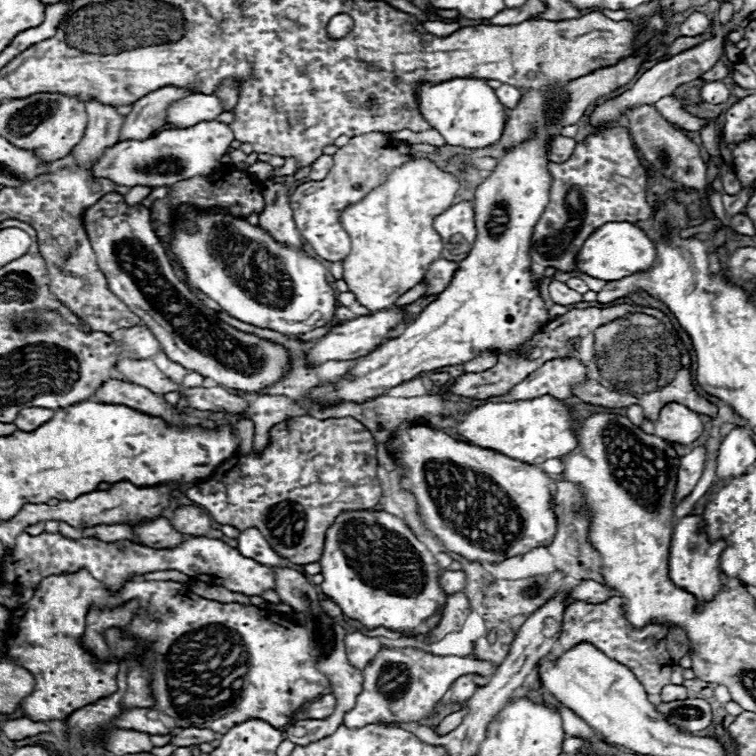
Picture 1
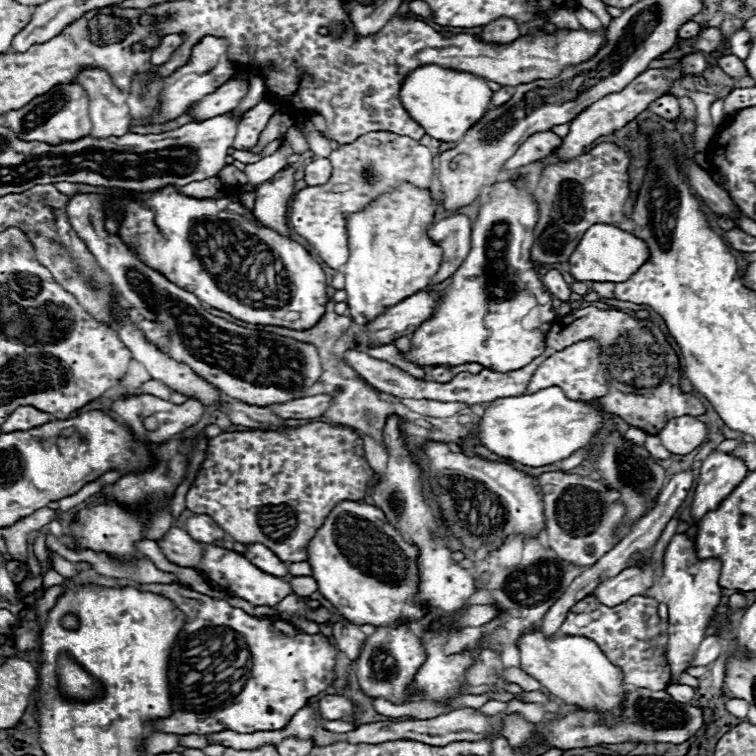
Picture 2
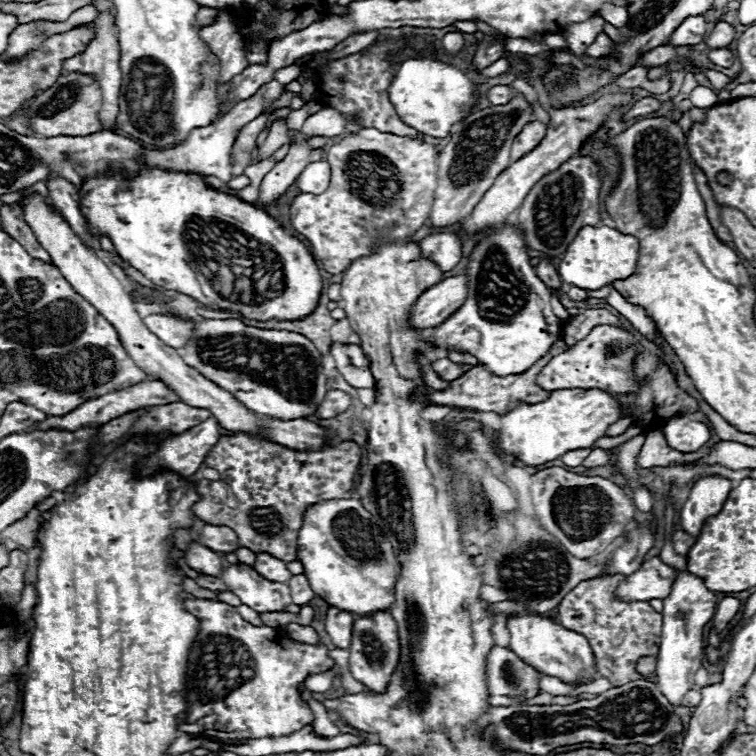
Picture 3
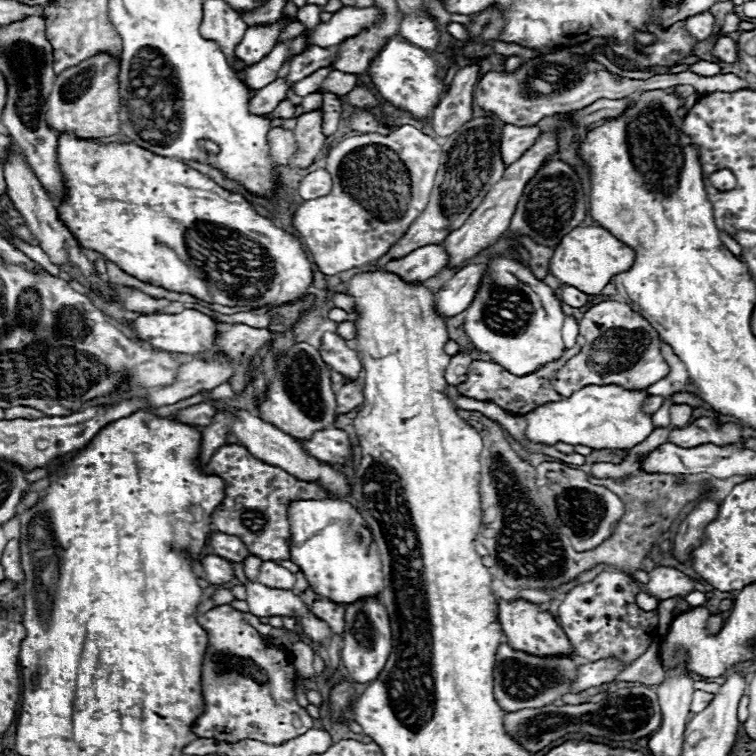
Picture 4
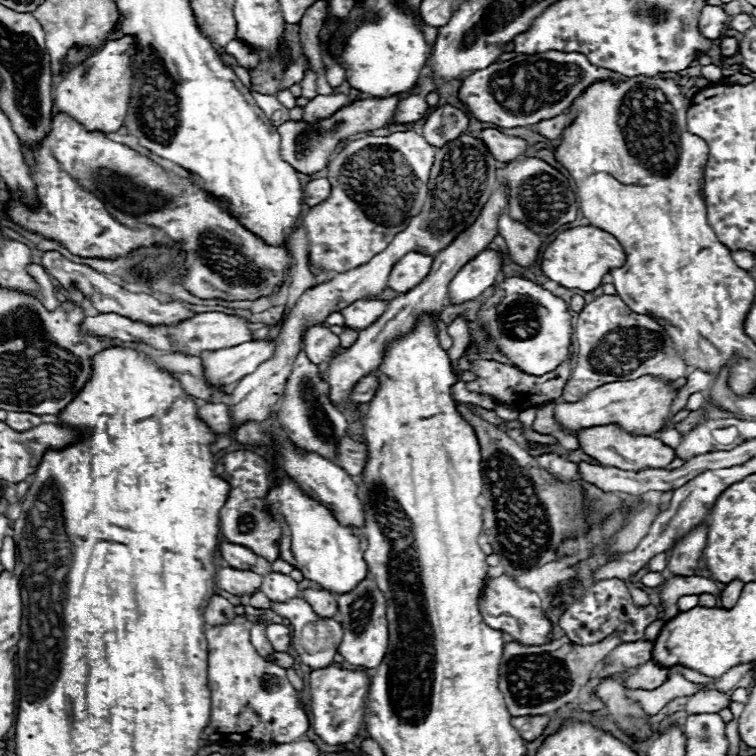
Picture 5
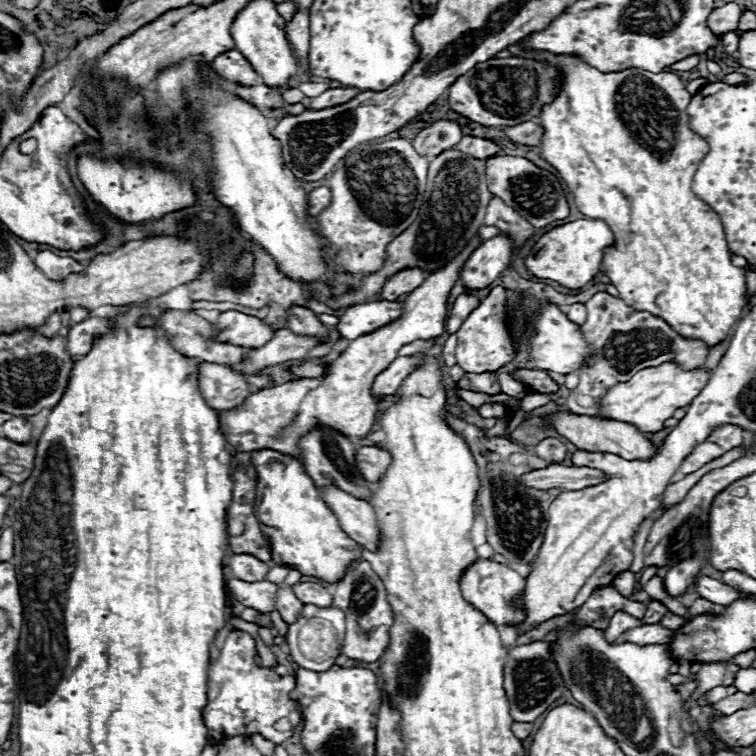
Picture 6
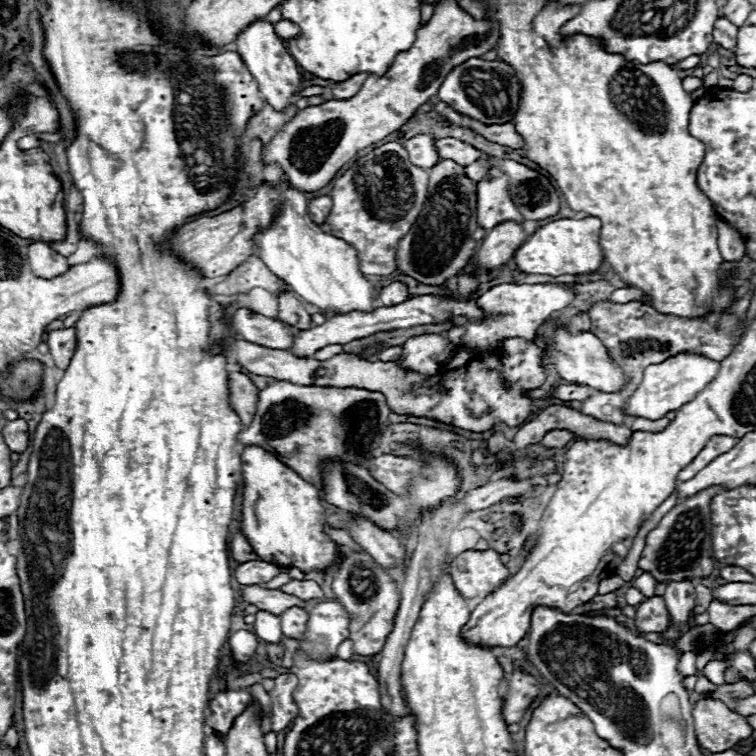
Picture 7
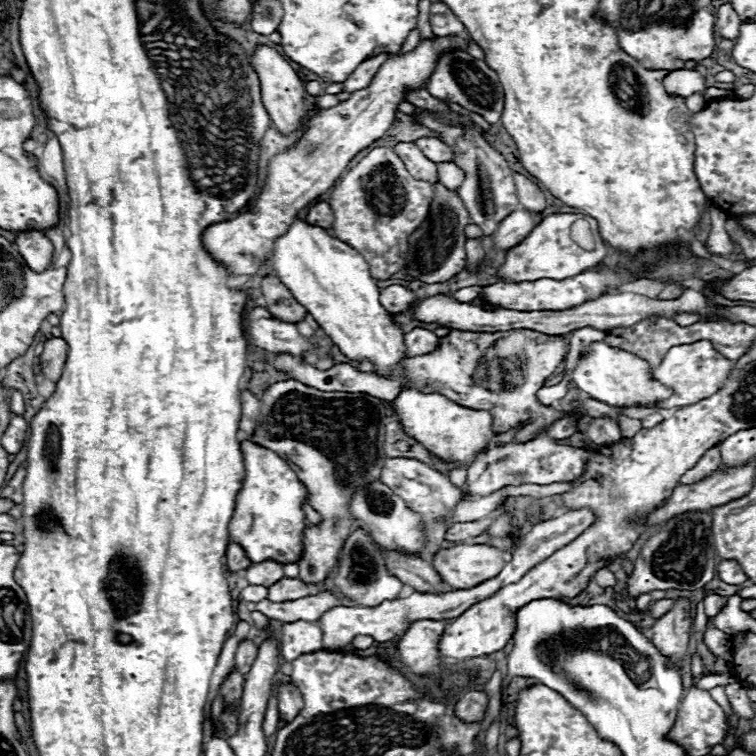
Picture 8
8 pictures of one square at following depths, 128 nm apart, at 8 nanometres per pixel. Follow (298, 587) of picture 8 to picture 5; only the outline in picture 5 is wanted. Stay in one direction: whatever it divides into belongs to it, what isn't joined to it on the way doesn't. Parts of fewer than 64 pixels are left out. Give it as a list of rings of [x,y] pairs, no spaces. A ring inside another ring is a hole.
[[[306,588],[302,592],[302,598],[306,602],[310,602],[310,606],[314,608],[316,614],[330,618],[336,614],[338,610],[338,602],[336,602],[336,594],[328,592],[328,590],[314,590],[314,588]]]

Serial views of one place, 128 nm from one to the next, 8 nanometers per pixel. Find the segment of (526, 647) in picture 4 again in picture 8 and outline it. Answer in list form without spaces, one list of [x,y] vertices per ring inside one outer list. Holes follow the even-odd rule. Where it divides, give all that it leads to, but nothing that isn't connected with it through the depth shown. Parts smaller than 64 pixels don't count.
[[[454,544],[436,552],[432,566],[454,590],[474,588],[502,570],[502,550],[488,544]]]

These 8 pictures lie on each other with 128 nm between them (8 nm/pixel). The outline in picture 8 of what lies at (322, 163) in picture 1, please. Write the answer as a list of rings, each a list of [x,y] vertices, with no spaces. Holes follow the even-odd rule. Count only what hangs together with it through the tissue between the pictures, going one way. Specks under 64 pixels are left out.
[[[318,202],[318,204],[314,204],[314,206],[310,208],[308,216],[306,216],[306,222],[308,222],[308,224],[318,226],[318,228],[324,228],[324,230],[332,228],[332,220],[334,220],[334,216],[332,216],[332,208],[328,206],[328,202]]]

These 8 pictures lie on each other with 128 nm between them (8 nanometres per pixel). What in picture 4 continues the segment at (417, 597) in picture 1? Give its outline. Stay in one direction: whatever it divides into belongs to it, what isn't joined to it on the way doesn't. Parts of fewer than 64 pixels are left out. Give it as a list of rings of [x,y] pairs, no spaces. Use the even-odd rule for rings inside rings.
[[[326,498],[326,500],[294,500],[294,502],[288,504],[288,522],[290,522],[290,560],[292,560],[294,564],[298,564],[298,568],[306,574],[308,584],[310,584],[310,588],[312,588],[316,594],[320,594],[322,598],[330,598],[332,602],[350,604],[350,602],[356,602],[356,600],[360,600],[360,598],[364,598],[364,596],[376,596],[376,594],[382,590],[382,586],[384,586],[382,562],[380,562],[378,552],[376,552],[376,548],[374,548],[372,534],[370,534],[370,530],[368,530],[368,526],[366,526],[364,518],[350,506],[350,502],[346,502],[346,500],[328,500],[328,498]]]

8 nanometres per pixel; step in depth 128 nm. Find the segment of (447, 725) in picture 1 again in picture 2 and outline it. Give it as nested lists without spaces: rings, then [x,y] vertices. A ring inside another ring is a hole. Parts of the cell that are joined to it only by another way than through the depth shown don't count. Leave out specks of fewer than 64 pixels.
[[[489,700],[481,708],[479,708],[478,711],[488,716],[492,716],[499,712],[502,712],[506,707],[507,707],[507,702]]]

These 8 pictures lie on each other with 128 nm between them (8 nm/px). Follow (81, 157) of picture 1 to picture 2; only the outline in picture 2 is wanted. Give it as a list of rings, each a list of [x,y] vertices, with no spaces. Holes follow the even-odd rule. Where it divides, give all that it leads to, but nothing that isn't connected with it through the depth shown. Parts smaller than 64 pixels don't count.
[[[84,68],[78,72],[78,84],[90,96],[92,136],[108,138],[122,136],[130,130],[126,92],[122,92],[104,68]]]

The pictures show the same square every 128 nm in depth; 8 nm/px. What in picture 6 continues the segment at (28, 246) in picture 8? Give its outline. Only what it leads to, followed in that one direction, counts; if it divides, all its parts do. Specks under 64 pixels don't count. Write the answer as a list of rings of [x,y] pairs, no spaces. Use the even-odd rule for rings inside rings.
[[[40,250],[34,254],[34,266],[46,274],[50,280],[62,280],[66,278],[66,274],[72,274],[72,272],[82,272],[84,266],[72,258],[62,258],[62,256],[56,256],[54,252],[50,250]]]

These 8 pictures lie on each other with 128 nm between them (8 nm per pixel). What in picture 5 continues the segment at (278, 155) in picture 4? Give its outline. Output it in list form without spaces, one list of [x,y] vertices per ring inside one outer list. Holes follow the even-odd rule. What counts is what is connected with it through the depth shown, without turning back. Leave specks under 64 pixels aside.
[[[416,86],[414,90],[410,90],[406,94],[396,94],[396,96],[388,96],[388,98],[364,98],[364,100],[356,100],[356,102],[352,102],[348,106],[342,106],[330,118],[318,120],[316,124],[308,124],[304,120],[300,120],[300,122],[288,120],[288,122],[280,124],[278,126],[278,134],[282,136],[282,142],[280,142],[282,160],[288,162],[290,166],[294,166],[298,172],[308,174],[308,176],[324,170],[328,166],[328,162],[332,160],[332,152],[336,150],[336,146],[340,142],[348,142],[354,134],[362,134],[362,132],[386,128],[392,122],[398,104],[404,98],[412,96],[412,94],[418,94],[418,90],[420,90],[420,86]]]

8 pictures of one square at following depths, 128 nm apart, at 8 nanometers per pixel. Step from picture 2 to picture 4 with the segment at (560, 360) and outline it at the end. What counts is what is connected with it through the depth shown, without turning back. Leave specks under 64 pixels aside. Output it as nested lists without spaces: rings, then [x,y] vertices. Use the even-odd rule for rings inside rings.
[[[612,298],[602,300],[588,308],[578,324],[582,336],[586,336],[586,344],[562,370],[554,374],[554,388],[560,396],[568,398],[590,384],[620,384],[624,388],[640,390],[670,374],[670,366],[662,360],[658,332],[638,312],[632,312],[626,302]]]

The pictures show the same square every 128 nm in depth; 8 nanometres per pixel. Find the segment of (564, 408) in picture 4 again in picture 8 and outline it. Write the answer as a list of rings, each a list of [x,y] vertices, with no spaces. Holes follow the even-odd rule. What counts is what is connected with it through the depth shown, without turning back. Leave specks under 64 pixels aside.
[[[698,340],[692,344],[682,344],[682,346],[674,346],[670,348],[670,352],[666,354],[666,358],[660,362],[660,366],[654,370],[654,376],[670,386],[674,390],[674,394],[662,402],[662,408],[680,408],[680,406],[690,406],[702,398],[708,398],[710,394],[718,392],[726,380],[728,374],[734,370],[734,362],[724,358],[708,340]]]

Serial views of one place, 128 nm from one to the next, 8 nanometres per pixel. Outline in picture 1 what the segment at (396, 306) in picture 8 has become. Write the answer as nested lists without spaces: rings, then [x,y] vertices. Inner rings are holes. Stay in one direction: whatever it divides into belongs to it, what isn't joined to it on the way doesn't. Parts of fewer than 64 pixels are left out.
[[[460,202],[450,206],[446,212],[434,218],[434,230],[444,242],[442,258],[450,262],[462,262],[476,240],[474,210],[470,202]],[[420,282],[418,286],[414,286],[414,288],[410,288],[402,298],[398,298],[396,302],[394,302],[394,306],[406,306],[406,304],[412,304],[414,300],[418,300],[424,292],[426,292],[426,282]]]

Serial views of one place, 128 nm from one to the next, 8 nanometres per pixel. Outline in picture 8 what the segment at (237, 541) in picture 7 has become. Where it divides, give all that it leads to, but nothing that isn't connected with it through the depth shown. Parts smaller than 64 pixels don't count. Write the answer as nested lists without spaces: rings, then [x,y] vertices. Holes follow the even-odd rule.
[[[230,544],[226,548],[226,568],[230,572],[240,572],[240,570],[246,570],[246,566],[250,566],[252,562],[246,558],[244,550],[238,546],[238,544]]]

